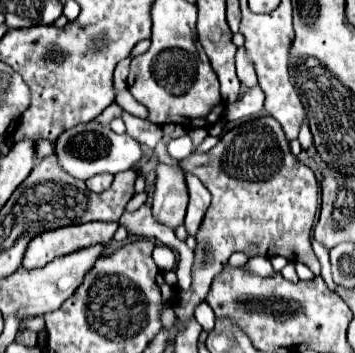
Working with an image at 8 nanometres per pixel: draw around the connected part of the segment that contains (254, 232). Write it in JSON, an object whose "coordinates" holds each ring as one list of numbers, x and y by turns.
{"coordinates":[[271,116,251,118,229,132,225,132,217,146,211,148,205,154,191,154,187,160,181,160,183,170,195,174,203,186,211,192,213,200,203,216,203,222,195,234,197,248,195,248,195,260,191,266,193,284,189,292,179,292,175,314,177,318,185,320,193,316,193,308,205,300,209,286,213,278,227,266,227,260,233,252,243,252,249,258,251,256,283,256,289,262,301,262,305,264,313,274,319,274,321,266,319,260,311,248,311,228,315,222,317,208,321,204,319,196,319,182,311,168,301,164,289,150,289,142,283,136,283,128,279,128,279,122]]}

